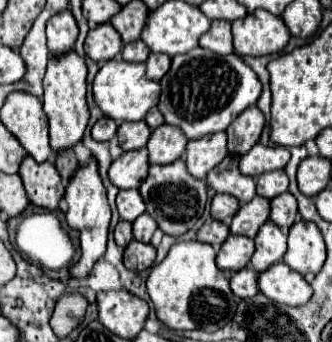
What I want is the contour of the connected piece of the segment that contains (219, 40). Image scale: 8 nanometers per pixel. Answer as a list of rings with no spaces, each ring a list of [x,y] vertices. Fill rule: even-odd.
[[[212,21],[212,27],[200,37],[200,47],[206,47],[218,55],[232,53],[232,31],[228,21]]]

